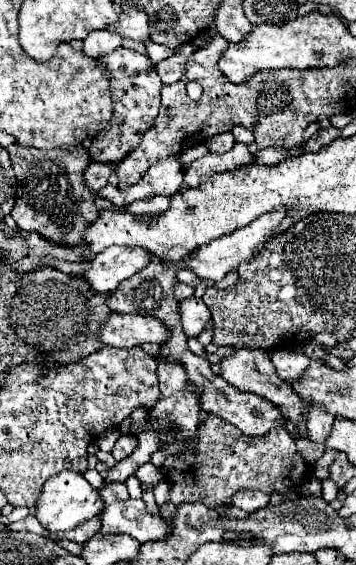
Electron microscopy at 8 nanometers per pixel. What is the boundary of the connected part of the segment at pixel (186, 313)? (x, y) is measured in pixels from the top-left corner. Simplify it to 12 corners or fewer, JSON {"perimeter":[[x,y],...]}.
{"perimeter":[[201,298],[179,304],[185,336],[199,336],[211,324]]}

